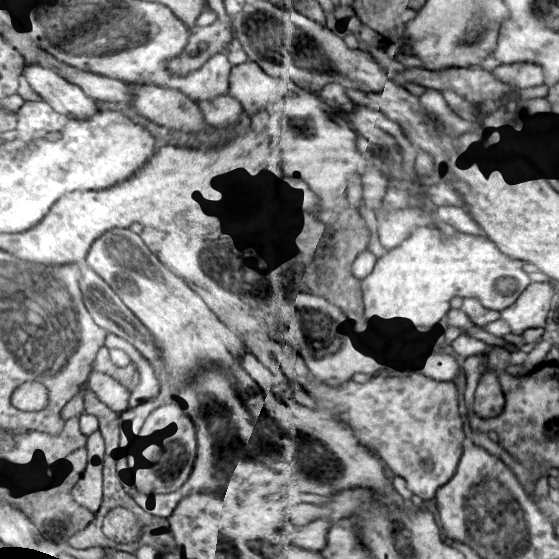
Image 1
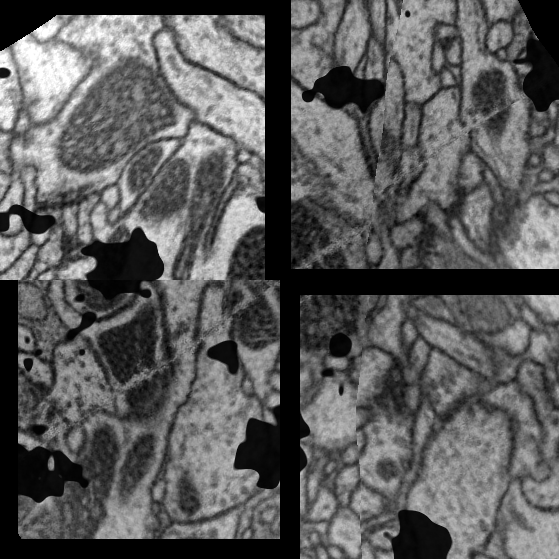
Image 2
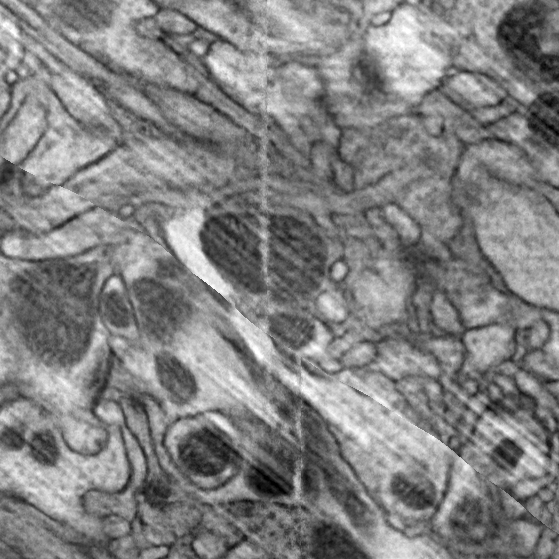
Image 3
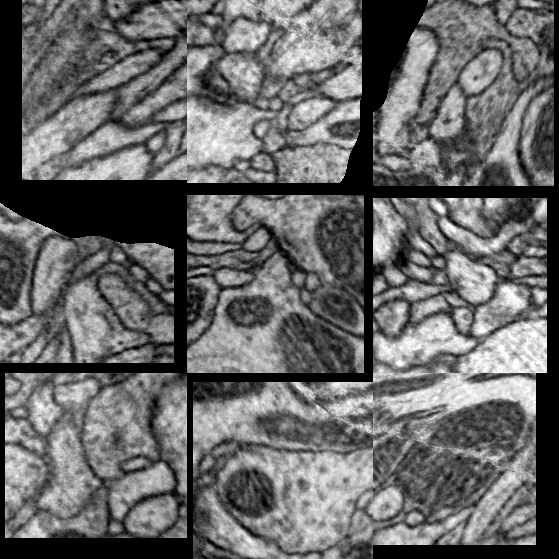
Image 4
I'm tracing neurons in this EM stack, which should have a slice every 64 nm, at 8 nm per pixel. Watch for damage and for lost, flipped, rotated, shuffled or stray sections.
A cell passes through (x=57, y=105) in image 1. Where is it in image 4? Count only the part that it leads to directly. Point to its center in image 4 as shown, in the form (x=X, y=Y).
(x=169, y=17)

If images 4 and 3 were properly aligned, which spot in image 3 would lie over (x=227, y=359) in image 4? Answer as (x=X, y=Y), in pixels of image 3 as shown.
(x=231, y=379)

